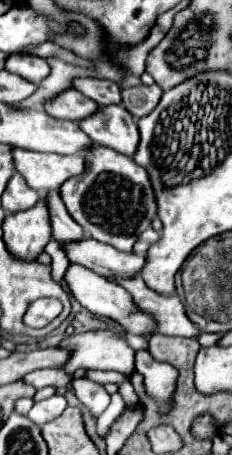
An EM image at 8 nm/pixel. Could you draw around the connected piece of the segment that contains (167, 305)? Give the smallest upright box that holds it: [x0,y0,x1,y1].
[117,277,199,337]

